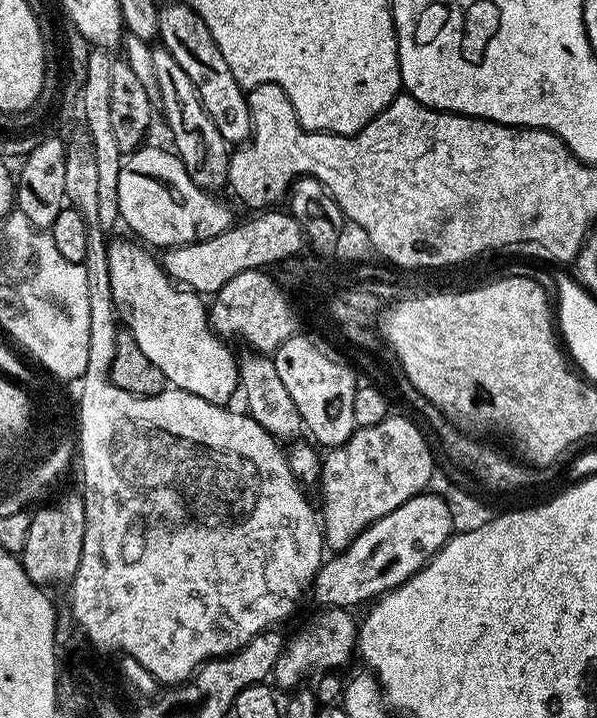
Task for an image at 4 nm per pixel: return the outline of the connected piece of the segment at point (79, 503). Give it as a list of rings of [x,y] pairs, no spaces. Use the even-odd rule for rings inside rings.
[[[79,491],[57,495],[51,502],[37,507],[31,513],[32,521],[22,553],[26,574],[35,584],[67,585],[76,577],[78,562],[82,562],[82,542],[86,530],[86,506]]]

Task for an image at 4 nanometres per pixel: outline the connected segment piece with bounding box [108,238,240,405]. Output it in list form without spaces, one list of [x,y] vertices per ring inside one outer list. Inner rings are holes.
[[[127,239],[108,244],[110,290],[123,323],[138,342],[138,350],[166,374],[171,387],[206,398],[211,404],[227,405],[240,388],[240,365],[212,327],[209,309],[200,301],[203,299],[191,288],[177,284],[147,247]]]

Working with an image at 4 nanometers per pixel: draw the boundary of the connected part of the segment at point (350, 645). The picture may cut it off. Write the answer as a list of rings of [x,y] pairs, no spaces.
[[[324,606],[316,611],[320,612],[314,613],[285,643],[271,674],[277,689],[295,690],[301,687],[303,680],[300,679],[307,672],[323,674],[329,670],[340,670],[342,669],[340,667],[357,651],[358,620],[357,617],[352,617],[353,613],[349,609]]]

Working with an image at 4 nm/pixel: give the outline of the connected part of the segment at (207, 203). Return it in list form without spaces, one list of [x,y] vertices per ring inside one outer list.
[[[141,146],[121,159],[118,210],[122,224],[133,232],[129,233],[153,249],[167,250],[209,240],[231,228],[234,223],[231,206],[223,204],[219,195],[194,186],[194,178],[186,174],[186,166],[175,151],[165,148]]]

